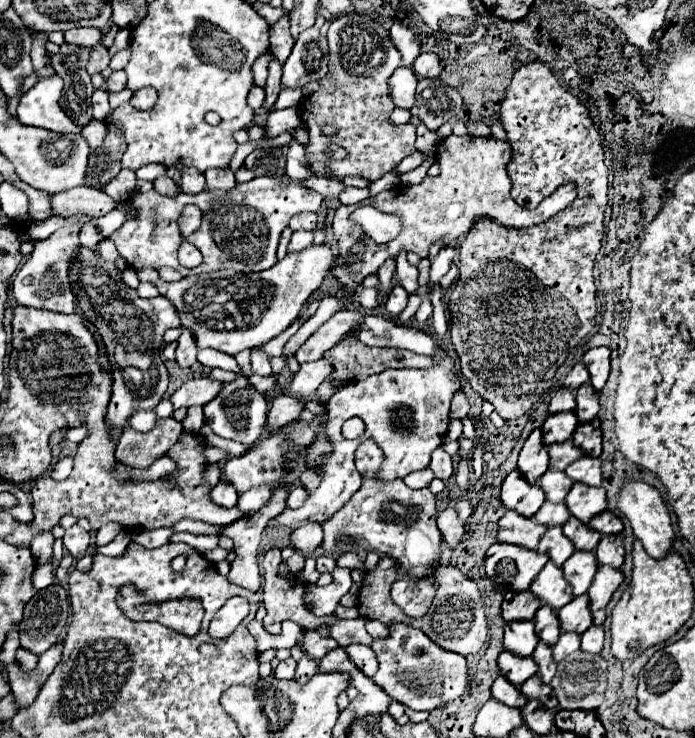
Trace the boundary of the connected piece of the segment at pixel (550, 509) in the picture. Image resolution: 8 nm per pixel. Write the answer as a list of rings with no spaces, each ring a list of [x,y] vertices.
[[[543,503],[533,519],[537,523],[543,523],[545,527],[557,527],[557,525],[563,525],[569,517],[571,513],[567,511],[565,503]]]

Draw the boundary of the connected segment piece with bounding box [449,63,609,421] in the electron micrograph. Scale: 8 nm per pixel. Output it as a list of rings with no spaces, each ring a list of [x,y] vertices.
[[[527,63],[523,65],[521,69],[517,69],[517,75],[513,75],[513,81],[511,85],[507,87],[507,95],[501,103],[501,123],[503,123],[503,129],[507,133],[507,139],[513,147],[513,157],[507,165],[507,173],[511,177],[511,197],[521,205],[521,207],[537,207],[547,195],[551,195],[557,187],[561,187],[563,183],[575,183],[575,189],[577,189],[577,197],[575,201],[559,211],[555,217],[551,217],[547,223],[541,223],[541,225],[535,225],[535,227],[529,227],[529,229],[509,229],[509,227],[503,227],[499,225],[497,221],[477,221],[475,227],[471,227],[471,231],[465,235],[465,239],[459,243],[459,279],[457,279],[457,285],[453,289],[453,295],[451,295],[451,301],[449,301],[449,311],[451,311],[451,335],[453,335],[453,341],[455,341],[455,349],[457,349],[457,355],[461,359],[461,363],[465,365],[465,377],[471,377],[471,389],[477,391],[483,399],[491,401],[495,411],[505,419],[505,421],[511,421],[511,419],[519,419],[523,417],[539,399],[543,393],[547,393],[551,387],[553,387],[553,377],[555,377],[555,371],[565,363],[569,351],[573,347],[577,347],[581,343],[581,339],[585,339],[591,329],[595,327],[595,307],[597,307],[597,301],[595,301],[595,283],[593,283],[593,263],[595,263],[595,257],[601,249],[601,239],[603,239],[603,217],[605,217],[605,207],[607,207],[607,167],[603,163],[603,147],[601,147],[601,141],[599,141],[599,129],[593,125],[591,117],[589,117],[589,111],[579,103],[577,97],[573,97],[569,91],[565,91],[559,81],[553,77],[553,73],[543,65],[543,63]]]

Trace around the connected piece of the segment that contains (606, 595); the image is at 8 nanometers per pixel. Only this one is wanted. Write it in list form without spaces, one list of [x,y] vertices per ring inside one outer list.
[[[599,567],[587,595],[589,595],[589,607],[591,607],[591,617],[595,625],[603,625],[605,621],[605,607],[613,595],[613,591],[621,585],[623,573],[613,567]]]

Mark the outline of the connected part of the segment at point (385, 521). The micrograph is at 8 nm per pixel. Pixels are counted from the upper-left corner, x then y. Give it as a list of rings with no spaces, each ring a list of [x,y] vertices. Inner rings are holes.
[[[371,439],[363,441],[355,453],[355,465],[363,475],[363,483],[359,491],[331,519],[327,519],[327,523],[323,523],[325,539],[321,547],[327,553],[341,553],[347,549],[341,547],[345,543],[343,537],[367,541],[369,549],[393,557],[401,571],[405,571],[411,581],[419,583],[439,565],[441,533],[435,523],[435,495],[427,487],[411,489],[403,483],[403,479],[379,479],[381,463],[383,451]]]

